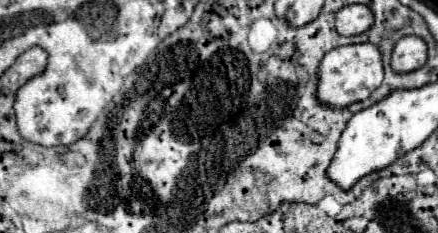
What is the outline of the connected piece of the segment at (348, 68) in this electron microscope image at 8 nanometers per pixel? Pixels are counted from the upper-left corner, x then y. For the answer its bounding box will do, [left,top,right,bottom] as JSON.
[315,43,383,109]

